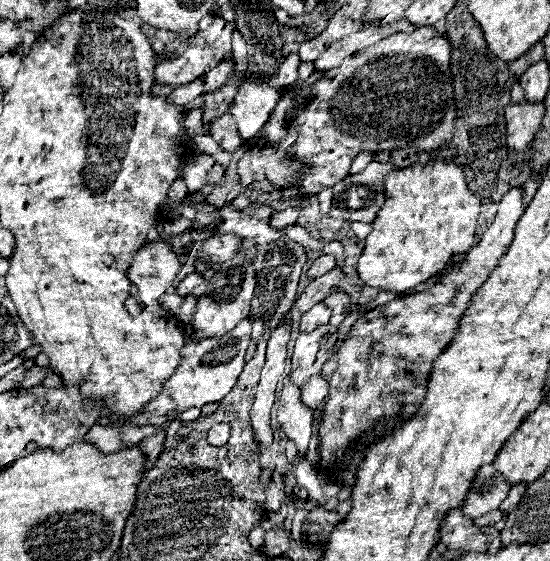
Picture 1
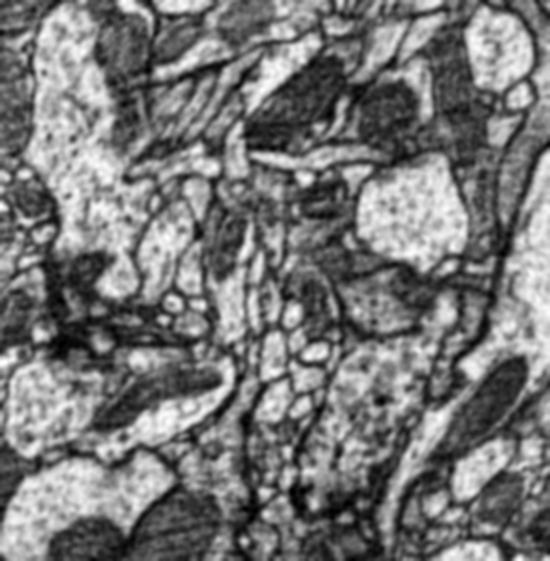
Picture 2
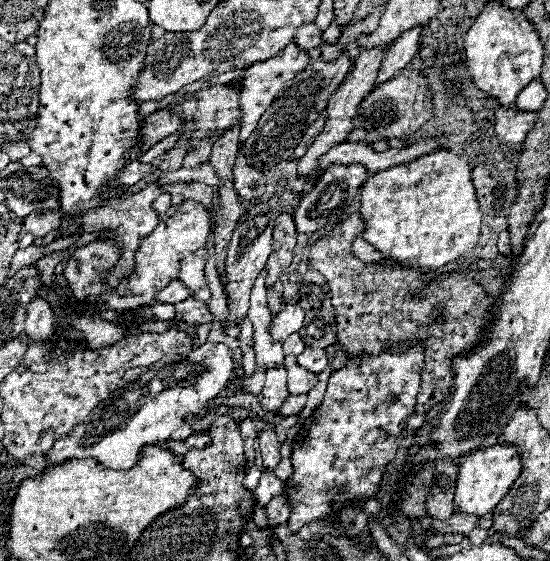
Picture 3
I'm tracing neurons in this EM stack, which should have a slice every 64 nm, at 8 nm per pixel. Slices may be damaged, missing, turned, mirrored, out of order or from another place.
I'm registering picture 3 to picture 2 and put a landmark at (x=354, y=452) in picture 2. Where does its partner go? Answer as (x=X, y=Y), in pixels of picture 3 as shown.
(x=352, y=449)

